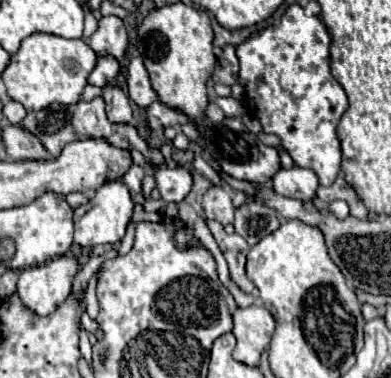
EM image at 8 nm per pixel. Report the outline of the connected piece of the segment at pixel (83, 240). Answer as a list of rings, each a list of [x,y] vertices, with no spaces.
[[[108,181],[100,189],[96,189],[94,197],[86,203],[74,209],[74,243],[88,247],[88,245],[98,245],[98,243],[118,243],[126,227],[134,215],[134,199],[130,189],[126,187],[124,181]]]

